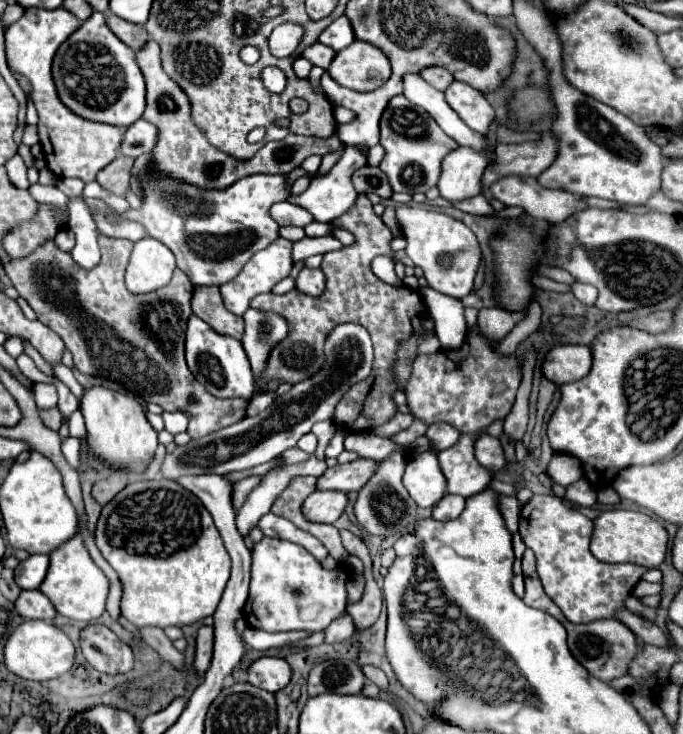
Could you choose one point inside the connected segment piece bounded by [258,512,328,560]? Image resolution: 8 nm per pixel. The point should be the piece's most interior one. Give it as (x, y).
(274, 526)

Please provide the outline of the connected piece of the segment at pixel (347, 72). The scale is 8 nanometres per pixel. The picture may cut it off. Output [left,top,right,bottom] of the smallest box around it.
[328,40,392,90]

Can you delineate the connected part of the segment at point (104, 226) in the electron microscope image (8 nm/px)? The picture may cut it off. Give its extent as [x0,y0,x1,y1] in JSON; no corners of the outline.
[94,218,147,242]

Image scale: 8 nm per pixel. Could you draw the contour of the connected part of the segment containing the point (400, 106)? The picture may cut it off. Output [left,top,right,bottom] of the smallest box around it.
[380,96,458,194]

